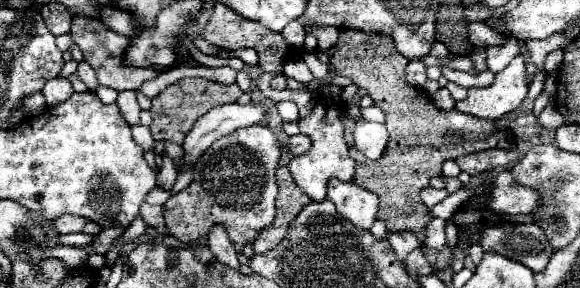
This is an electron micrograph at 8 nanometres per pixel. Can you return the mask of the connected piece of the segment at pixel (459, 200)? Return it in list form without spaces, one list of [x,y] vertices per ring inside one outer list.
[[[460,188],[458,192],[452,192],[452,194],[450,194],[446,200],[442,200],[440,204],[432,206],[428,214],[430,214],[432,218],[450,220],[450,218],[456,214],[456,210],[458,210],[472,194],[476,194],[476,190],[464,190],[464,188]]]

